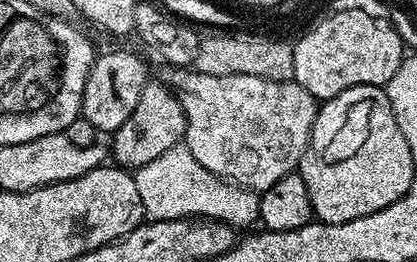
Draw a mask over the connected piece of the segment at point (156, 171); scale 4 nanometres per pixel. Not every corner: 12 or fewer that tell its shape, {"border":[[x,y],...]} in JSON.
{"border":[[181,144],[134,174],[145,219],[241,228],[260,194],[202,168]]}

